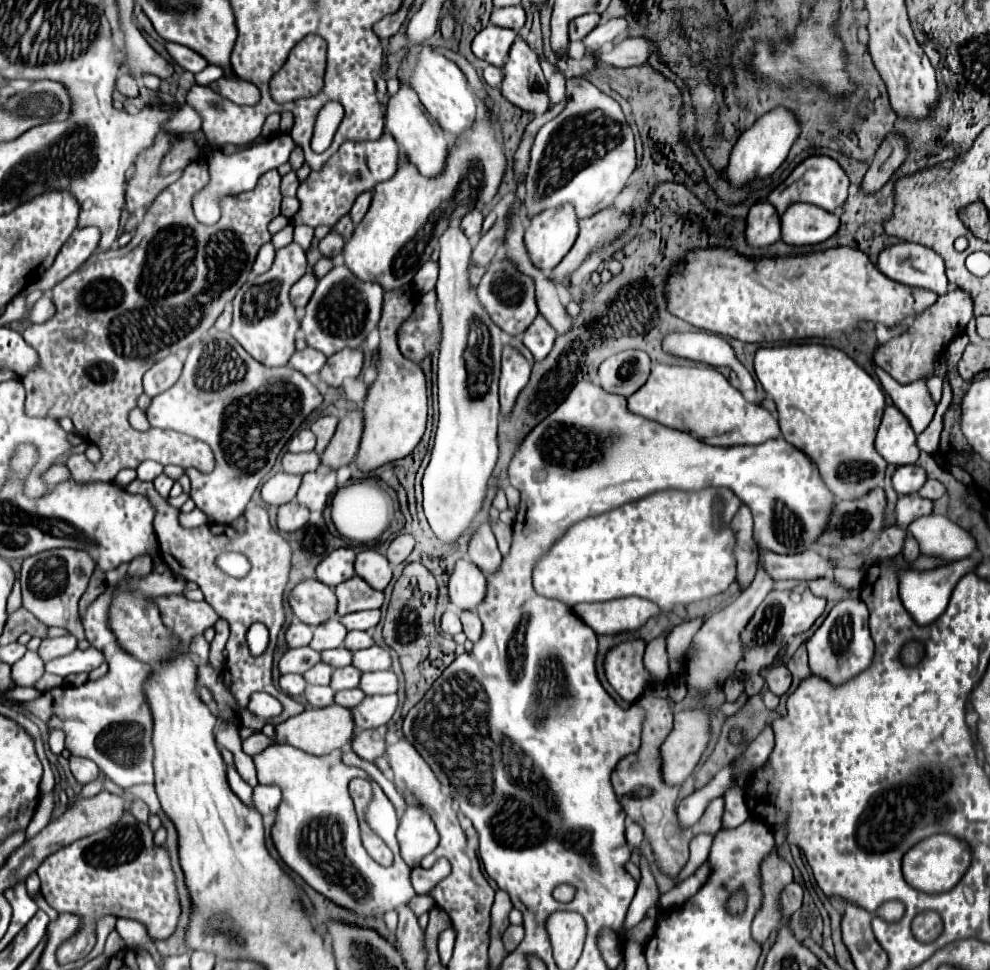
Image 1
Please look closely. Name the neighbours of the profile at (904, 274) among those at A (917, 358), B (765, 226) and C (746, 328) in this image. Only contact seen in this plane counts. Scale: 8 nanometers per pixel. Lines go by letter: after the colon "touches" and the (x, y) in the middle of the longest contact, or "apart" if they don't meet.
A: touches (945, 292)
B: apart
C: touches (903, 282)

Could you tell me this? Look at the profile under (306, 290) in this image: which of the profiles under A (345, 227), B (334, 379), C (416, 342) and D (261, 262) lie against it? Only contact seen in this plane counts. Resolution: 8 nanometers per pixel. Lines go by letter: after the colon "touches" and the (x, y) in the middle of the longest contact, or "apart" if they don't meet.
A: apart
B: apart
C: apart
D: apart

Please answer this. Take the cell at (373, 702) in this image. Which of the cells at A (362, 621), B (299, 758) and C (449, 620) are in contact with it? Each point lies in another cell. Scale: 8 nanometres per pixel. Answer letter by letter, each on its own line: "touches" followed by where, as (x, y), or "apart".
A: apart
B: apart
C: apart

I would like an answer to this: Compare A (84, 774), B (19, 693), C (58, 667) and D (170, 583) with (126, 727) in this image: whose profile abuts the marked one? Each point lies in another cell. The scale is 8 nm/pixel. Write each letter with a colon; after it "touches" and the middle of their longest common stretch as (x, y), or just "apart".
A: touches (89, 759)
B: touches (33, 698)
C: touches (99, 651)
D: touches (115, 636)

